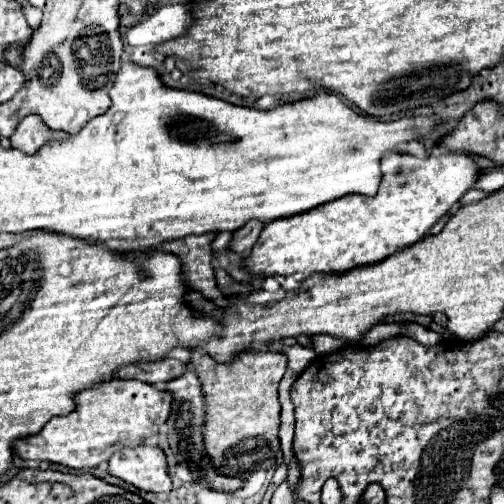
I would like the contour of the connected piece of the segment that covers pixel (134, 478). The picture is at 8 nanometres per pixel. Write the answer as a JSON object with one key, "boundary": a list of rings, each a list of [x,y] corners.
{"boundary":[[[158,446],[122,448],[108,460],[108,472],[126,484],[144,492],[170,492],[172,480],[168,476],[166,456]]]}

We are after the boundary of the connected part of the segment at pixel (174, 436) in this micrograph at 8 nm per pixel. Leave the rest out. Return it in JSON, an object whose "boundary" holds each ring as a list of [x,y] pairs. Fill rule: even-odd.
{"boundary":[[[186,368],[184,376],[178,376],[176,380],[170,380],[166,384],[166,390],[174,398],[172,412],[170,412],[170,418],[168,418],[166,424],[168,424],[168,442],[170,442],[170,448],[176,454],[178,462],[182,466],[186,466],[196,476],[200,486],[206,486],[206,488],[212,488],[212,490],[218,490],[218,492],[234,492],[240,486],[244,486],[244,480],[240,480],[240,478],[228,478],[228,476],[218,474],[212,468],[210,460],[206,460],[206,456],[204,456],[204,446],[202,446],[204,396],[202,396],[202,386],[200,386],[200,380],[198,380],[196,372],[192,368]]]}

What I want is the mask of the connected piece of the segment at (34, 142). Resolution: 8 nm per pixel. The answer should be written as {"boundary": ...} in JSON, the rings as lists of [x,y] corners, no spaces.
{"boundary":[[[26,116],[18,128],[14,130],[14,134],[10,136],[10,146],[18,148],[26,154],[36,152],[36,148],[40,148],[44,142],[52,140],[52,138],[64,138],[68,134],[64,132],[54,132],[50,128],[44,128],[44,124],[40,124],[38,116]]]}

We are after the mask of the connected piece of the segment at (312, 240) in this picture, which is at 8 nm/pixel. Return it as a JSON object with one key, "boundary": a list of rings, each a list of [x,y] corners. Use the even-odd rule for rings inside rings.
{"boundary":[[[448,152],[448,154],[440,154],[440,156],[430,156],[426,160],[422,158],[416,158],[416,156],[410,156],[410,154],[404,154],[404,156],[384,156],[384,164],[382,164],[382,172],[384,172],[384,180],[380,182],[380,188],[378,188],[378,194],[374,198],[370,196],[344,196],[344,200],[332,200],[332,204],[322,204],[320,208],[314,208],[312,212],[304,212],[304,216],[292,216],[292,220],[272,220],[272,224],[266,224],[258,242],[254,244],[254,248],[250,250],[248,256],[242,258],[242,268],[246,268],[248,272],[252,274],[258,274],[258,276],[288,276],[288,274],[294,274],[294,272],[300,272],[302,276],[312,276],[312,274],[344,274],[344,272],[350,272],[354,268],[362,268],[362,266],[370,266],[370,264],[378,264],[382,260],[386,260],[388,256],[392,256],[394,252],[400,252],[416,242],[422,240],[422,236],[452,208],[452,204],[456,204],[476,182],[476,176],[478,176],[478,168],[472,160],[472,156],[466,156],[466,154],[458,154],[458,152]]]}

